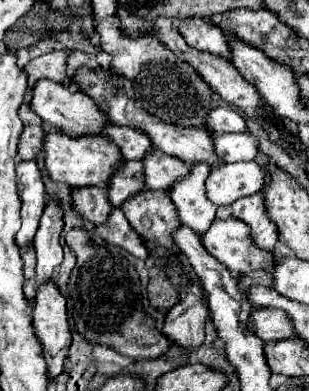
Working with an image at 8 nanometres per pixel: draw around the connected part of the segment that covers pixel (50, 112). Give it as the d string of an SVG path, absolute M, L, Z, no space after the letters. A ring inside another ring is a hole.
M38 80L38 84L32 88L30 108L34 114L38 114L42 118L42 122L56 126L58 130L62 130L68 136L102 134L102 128L108 124L106 116L96 108L96 104L90 96L84 96L82 92L70 90L64 84L58 84L52 80Z

